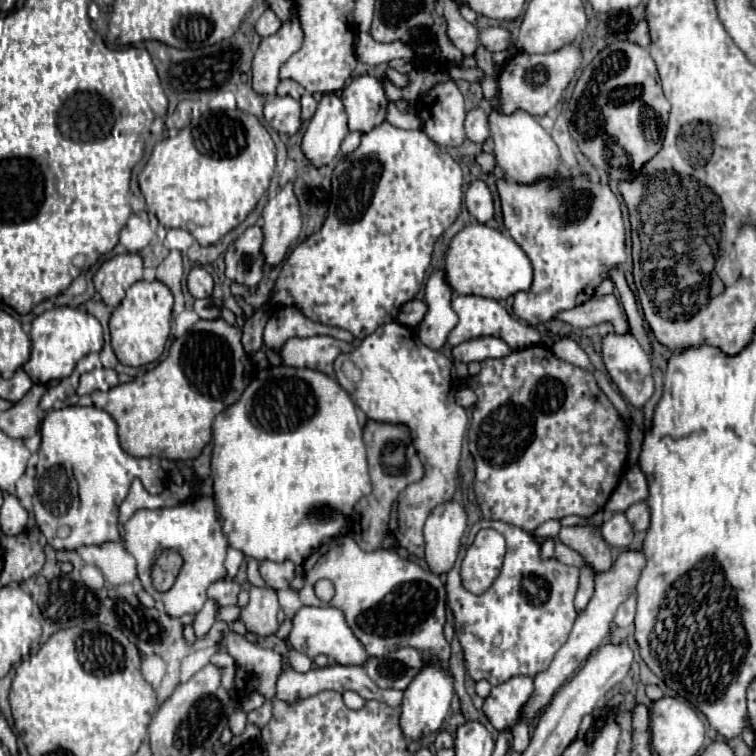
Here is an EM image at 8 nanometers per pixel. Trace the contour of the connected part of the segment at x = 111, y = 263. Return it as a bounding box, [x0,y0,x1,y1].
[93,254,143,306]

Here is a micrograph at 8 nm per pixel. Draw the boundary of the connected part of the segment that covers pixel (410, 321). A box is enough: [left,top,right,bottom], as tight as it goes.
[397,300,427,328]

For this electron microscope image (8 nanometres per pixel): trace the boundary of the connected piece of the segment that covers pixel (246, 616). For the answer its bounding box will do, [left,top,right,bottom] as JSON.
[241,588,277,636]

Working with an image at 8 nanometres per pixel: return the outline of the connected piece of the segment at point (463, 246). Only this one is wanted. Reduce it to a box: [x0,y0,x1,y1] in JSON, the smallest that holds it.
[445,222,533,300]

